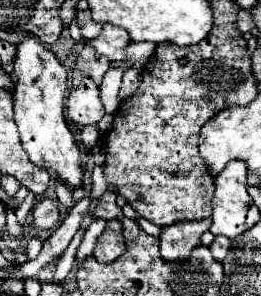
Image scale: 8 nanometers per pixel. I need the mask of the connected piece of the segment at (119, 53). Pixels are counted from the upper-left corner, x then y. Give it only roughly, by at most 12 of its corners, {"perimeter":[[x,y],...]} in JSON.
{"perimeter":[[111,23],[87,43],[113,63],[125,59],[129,33]]}

